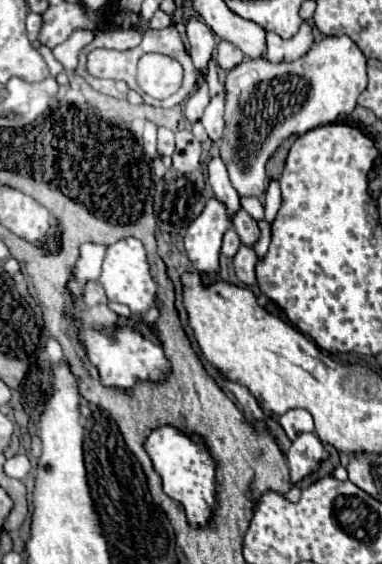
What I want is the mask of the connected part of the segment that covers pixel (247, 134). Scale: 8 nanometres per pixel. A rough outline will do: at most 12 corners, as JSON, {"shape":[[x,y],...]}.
{"shape":[[326,36],[294,62],[226,76],[220,156],[240,196],[266,190],[290,136],[344,120],[366,56]]}

